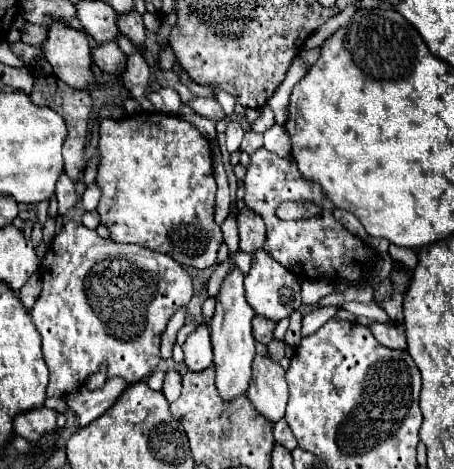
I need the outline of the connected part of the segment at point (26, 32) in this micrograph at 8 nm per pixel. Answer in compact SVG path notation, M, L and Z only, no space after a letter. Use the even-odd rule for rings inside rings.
M26 24L22 28L22 42L24 44L32 44L32 46L40 46L46 40L48 30L44 26L36 26L36 24Z

